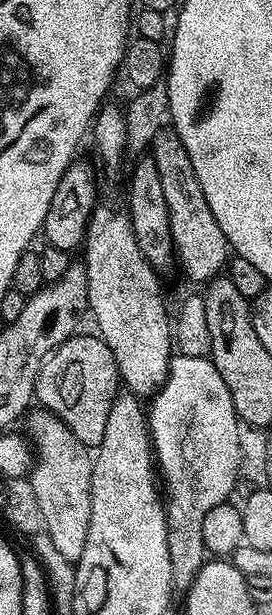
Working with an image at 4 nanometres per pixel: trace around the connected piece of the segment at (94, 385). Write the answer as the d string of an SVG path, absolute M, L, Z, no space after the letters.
M76 335L61 343L44 358L36 377L34 400L69 427L80 443L86 447L98 447L105 435L105 423L109 423L109 407L113 407L113 399L120 392L119 368L113 359L113 351L109 351L107 344L98 335Z

